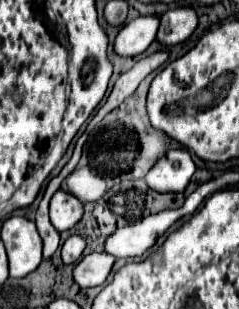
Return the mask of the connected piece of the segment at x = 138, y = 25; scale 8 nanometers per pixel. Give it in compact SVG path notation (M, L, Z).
M140 16L128 22L114 40L114 52L118 56L138 56L142 54L156 38L160 18L158 16Z

